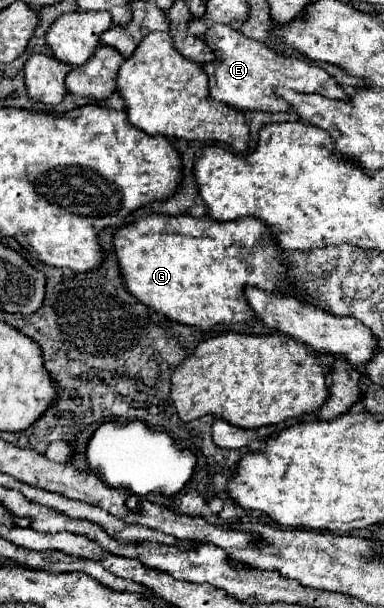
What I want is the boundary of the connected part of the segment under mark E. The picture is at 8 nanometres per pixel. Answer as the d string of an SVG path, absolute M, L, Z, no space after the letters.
M231 25L211 27L211 31L205 37L205 43L217 55L215 67L213 67L213 63L203 65L203 69L207 71L207 75L211 79L211 83L209 83L211 99L231 105L239 111L245 111L245 109L271 111L271 113L289 111L291 109L289 103L275 93L275 89L279 89L279 87L293 89L297 93L321 93L323 97L329 97L329 99L341 99L341 101L349 99L345 89L325 69L321 69L309 61L301 61L297 57L275 53L265 43L245 37L243 33L235 31Z

